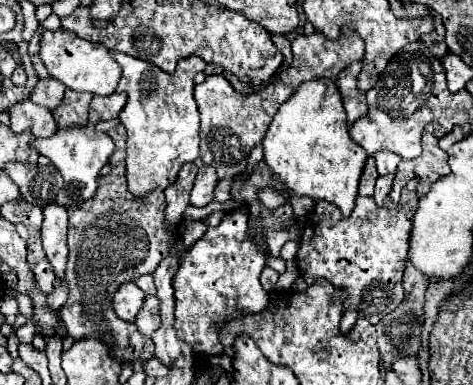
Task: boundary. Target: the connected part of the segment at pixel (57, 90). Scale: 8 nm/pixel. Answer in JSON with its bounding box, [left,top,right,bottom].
[31,77,65,109]

